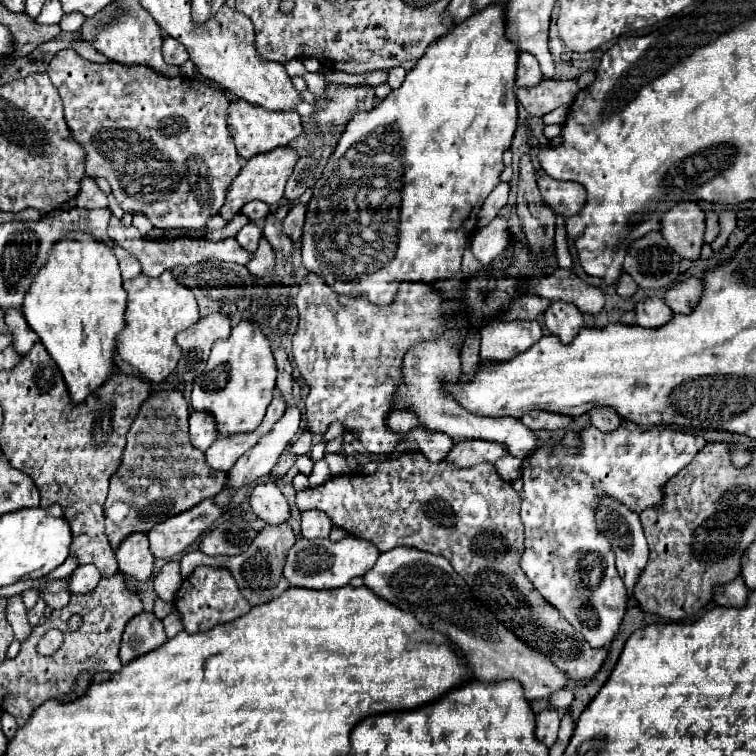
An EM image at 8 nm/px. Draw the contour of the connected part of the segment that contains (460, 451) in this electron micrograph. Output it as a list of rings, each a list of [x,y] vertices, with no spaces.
[[[459,440],[453,442],[453,448],[445,456],[451,464],[457,464],[461,468],[471,468],[473,464],[491,462],[505,458],[509,450],[501,442],[483,442],[483,440]]]

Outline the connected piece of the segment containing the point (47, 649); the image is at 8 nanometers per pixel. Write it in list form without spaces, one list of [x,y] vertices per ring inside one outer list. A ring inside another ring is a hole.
[[[57,629],[47,631],[38,643],[37,651],[44,656],[49,656],[60,648],[63,643],[63,632]]]

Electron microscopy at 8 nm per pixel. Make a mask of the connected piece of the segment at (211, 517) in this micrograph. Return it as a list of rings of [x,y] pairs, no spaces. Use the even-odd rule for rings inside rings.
[[[207,498],[207,500],[203,500],[201,504],[197,504],[197,508],[185,510],[185,512],[181,512],[181,514],[177,514],[177,516],[171,516],[169,520],[153,526],[153,528],[149,530],[149,534],[147,534],[147,536],[149,536],[149,542],[151,542],[151,552],[153,552],[153,556],[155,556],[155,558],[171,558],[171,556],[175,556],[175,554],[181,554],[181,552],[183,552],[187,546],[191,546],[225,510],[229,510],[229,508],[219,508],[219,506],[215,506],[215,504]]]

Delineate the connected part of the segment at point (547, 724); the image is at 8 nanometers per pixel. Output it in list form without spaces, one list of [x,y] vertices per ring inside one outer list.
[[[547,708],[537,714],[537,738],[545,746],[553,746],[557,740],[557,730],[559,730],[559,712],[553,708]]]

